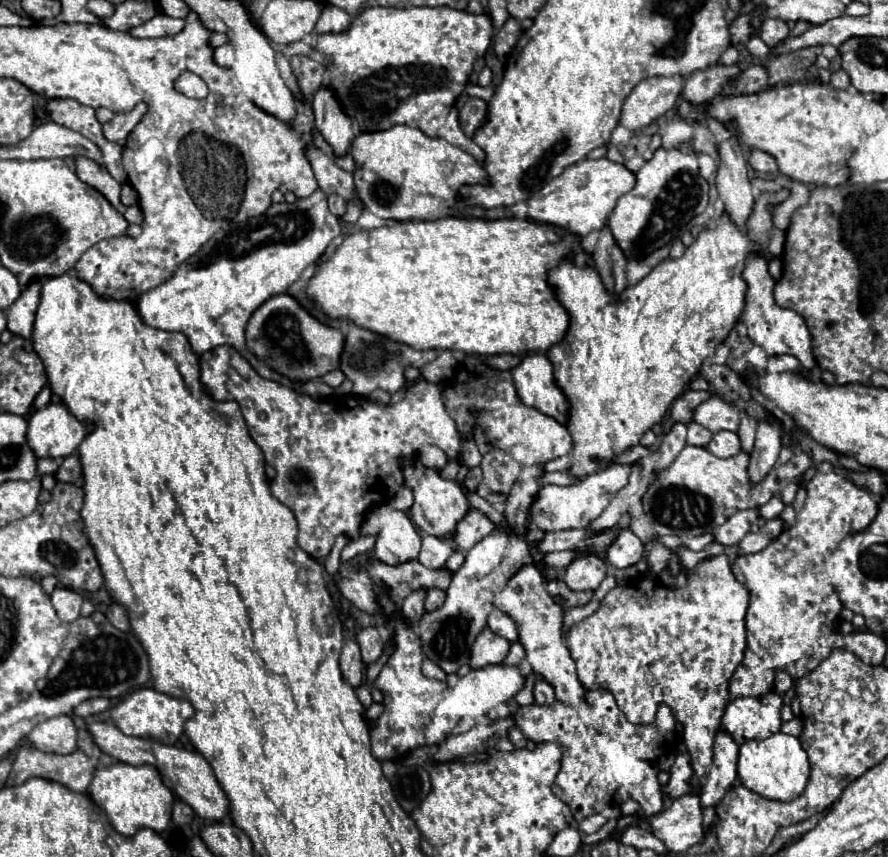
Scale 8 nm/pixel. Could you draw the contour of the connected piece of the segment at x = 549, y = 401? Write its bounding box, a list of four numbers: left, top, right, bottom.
[511,353,569,425]

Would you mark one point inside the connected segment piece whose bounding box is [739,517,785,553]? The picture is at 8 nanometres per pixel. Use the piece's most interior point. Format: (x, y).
(772, 528)

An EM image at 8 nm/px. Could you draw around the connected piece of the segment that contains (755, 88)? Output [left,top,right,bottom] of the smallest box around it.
[733,65,767,93]

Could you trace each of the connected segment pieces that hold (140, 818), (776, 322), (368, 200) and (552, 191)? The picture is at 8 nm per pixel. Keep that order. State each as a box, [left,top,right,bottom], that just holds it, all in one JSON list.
[[89,763,175,835],[741,251,815,369],[351,125,487,221],[527,159,635,237]]

